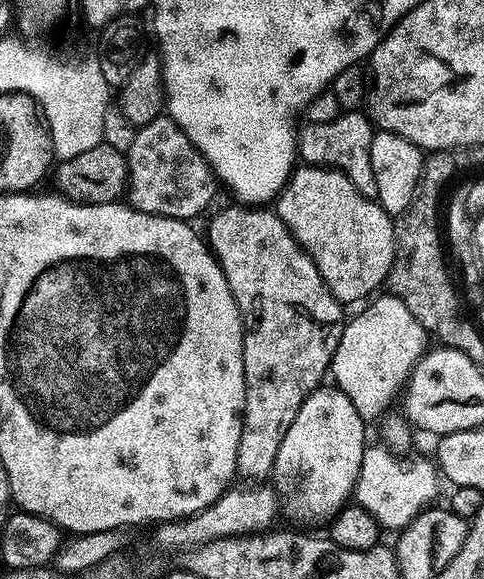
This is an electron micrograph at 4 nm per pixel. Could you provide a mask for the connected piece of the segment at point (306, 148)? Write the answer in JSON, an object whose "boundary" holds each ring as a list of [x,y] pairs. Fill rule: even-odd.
{"boundary":[[[363,110],[344,111],[336,120],[322,124],[305,122],[298,131],[298,155],[309,167],[329,167],[340,171],[367,199],[376,199],[378,185],[370,165],[370,145],[374,124]]]}

